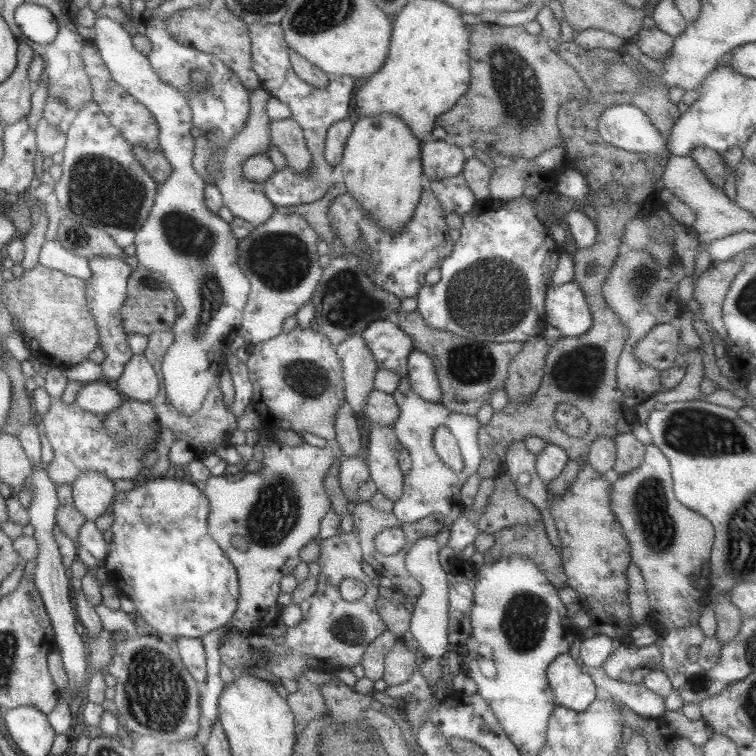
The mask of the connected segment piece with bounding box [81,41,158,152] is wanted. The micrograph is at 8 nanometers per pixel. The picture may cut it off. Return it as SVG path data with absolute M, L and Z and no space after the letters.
M85 42L81 49L81 60L92 90L92 99L99 105L101 112L107 115L109 123L117 129L124 140L132 146L139 146L150 152L158 148L158 127L153 115L133 98L123 87L119 86L109 74L97 47L93 42Z

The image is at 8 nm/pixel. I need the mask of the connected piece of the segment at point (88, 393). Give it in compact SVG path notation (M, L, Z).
M93 381L79 389L74 401L83 410L101 416L119 406L123 398L124 396L117 389L109 387L104 381Z

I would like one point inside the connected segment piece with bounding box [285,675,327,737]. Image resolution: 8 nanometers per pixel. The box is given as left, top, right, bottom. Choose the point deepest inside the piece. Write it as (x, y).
(305, 704)

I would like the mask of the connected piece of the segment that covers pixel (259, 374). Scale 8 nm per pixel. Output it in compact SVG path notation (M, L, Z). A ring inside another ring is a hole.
M297 326L251 345L248 354L245 364L254 393L251 404L261 421L269 420L282 429L313 434L333 443L334 419L344 400L344 382L341 364L329 339L310 326Z

